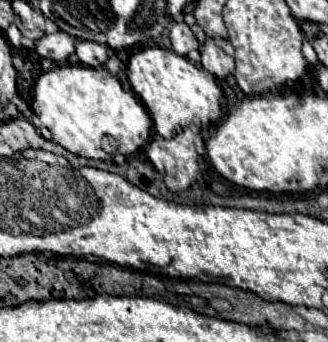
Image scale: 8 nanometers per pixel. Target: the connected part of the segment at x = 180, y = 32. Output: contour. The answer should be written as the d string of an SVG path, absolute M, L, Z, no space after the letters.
M176 23L170 29L170 41L172 41L172 49L178 55L186 55L190 49L198 49L198 41L186 23Z

